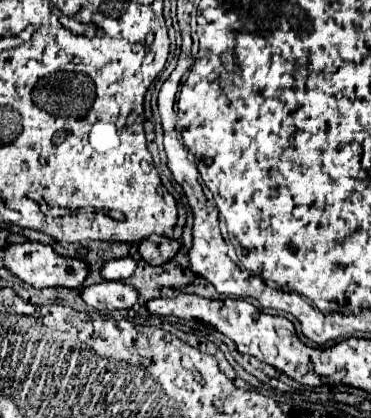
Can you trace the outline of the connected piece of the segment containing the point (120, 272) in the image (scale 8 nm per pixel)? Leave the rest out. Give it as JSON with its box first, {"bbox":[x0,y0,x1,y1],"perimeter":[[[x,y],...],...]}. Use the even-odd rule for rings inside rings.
{"bbox":[100,257,136,281],"perimeter":[[[126,257],[126,259],[112,259],[112,261],[106,261],[100,269],[100,275],[106,279],[106,281],[122,281],[122,279],[128,279],[136,269],[136,261],[132,257]]]}

